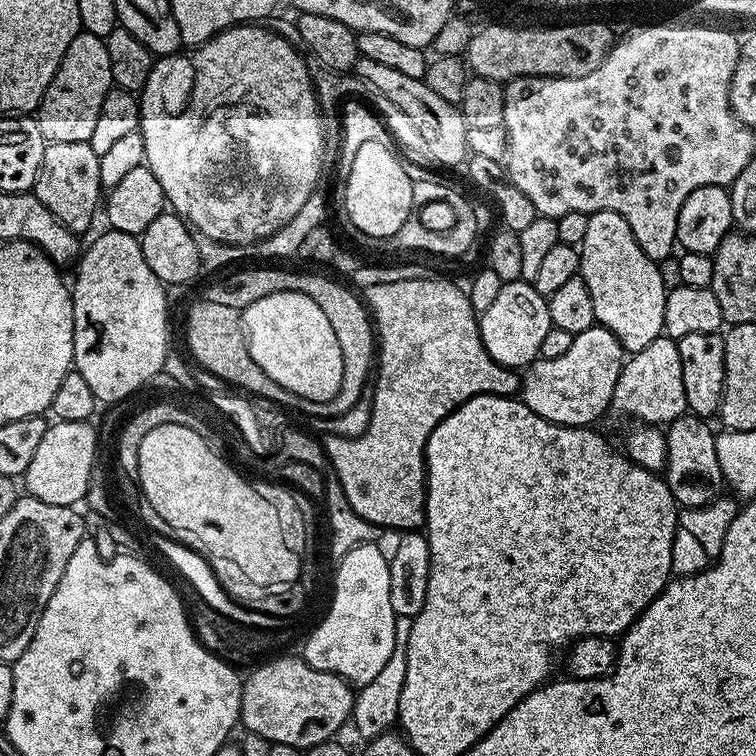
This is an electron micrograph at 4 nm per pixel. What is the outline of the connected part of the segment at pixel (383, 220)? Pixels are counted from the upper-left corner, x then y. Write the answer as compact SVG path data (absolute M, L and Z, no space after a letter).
M378 141L364 142L354 157L353 164L346 168L348 181L344 184L344 208L348 211L348 220L364 236L373 236L376 240L387 241L395 232L402 231L410 220L410 206L413 202L413 177L408 177L404 164L391 152L389 145Z

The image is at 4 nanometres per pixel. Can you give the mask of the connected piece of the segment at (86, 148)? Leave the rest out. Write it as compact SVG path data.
M48 142L46 144L42 164L38 167L34 195L38 198L38 202L42 202L42 206L46 206L46 210L50 210L50 214L54 214L54 218L58 218L58 222L62 222L62 226L66 226L66 230L84 234L84 231L95 222L96 212L98 216L98 209L102 204L99 165L100 156L94 154L94 150L87 142L58 142L57 144Z

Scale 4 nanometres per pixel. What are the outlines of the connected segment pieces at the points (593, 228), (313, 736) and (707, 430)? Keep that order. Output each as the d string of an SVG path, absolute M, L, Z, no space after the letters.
M617 212L591 213L586 238L578 247L578 274L586 282L586 290L590 290L590 299L594 301L596 324L610 330L625 353L646 350L646 346L664 332L668 293L662 282L659 263L638 246L626 218Z
M277 655L253 667L256 669L246 676L242 684L240 724L249 733L268 740L271 745L285 744L307 750L327 744L344 723L349 723L354 699L353 685L341 676L314 670L303 658L296 657L295 660L284 655Z
M685 414L673 420L665 431L667 460L664 477L679 507L697 508L715 499L724 488L724 475L718 463L716 434L705 419Z

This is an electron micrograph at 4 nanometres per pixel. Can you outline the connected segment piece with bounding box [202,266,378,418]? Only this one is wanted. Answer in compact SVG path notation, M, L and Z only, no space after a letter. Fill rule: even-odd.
M248 266L237 267L237 272L214 281L205 292L202 292L203 299L242 310L250 306L250 302L258 302L258 298L266 298L266 294L301 292L314 298L314 302L318 302L318 306L322 309L322 314L330 318L330 326L334 326L334 334L338 338L338 346L342 346L344 377L338 394L334 394L332 400L326 402L309 400L307 415L313 418L346 414L346 410L350 410L350 406L354 406L354 402L358 402L358 398L369 387L370 377L374 372L374 353L377 351L378 344L374 339L374 321L365 301L347 283L339 284L328 276L315 276L312 272L287 272L284 268L244 267Z

